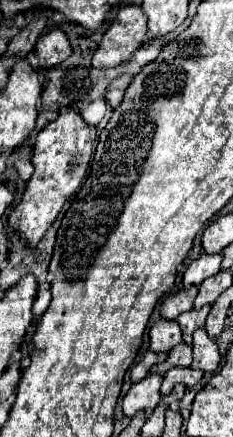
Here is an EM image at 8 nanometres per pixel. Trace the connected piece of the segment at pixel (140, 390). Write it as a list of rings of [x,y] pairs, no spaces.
[[[149,374],[141,382],[133,384],[123,398],[123,414],[133,418],[137,410],[153,410],[161,402],[161,374]]]

